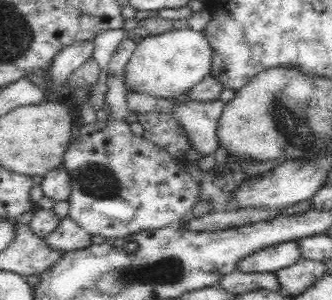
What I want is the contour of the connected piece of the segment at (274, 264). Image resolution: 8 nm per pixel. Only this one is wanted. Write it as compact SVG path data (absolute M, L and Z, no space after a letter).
M285 242L279 245L254 251L237 261L236 270L244 273L277 272L278 269L294 265L301 258L299 246L295 242Z

